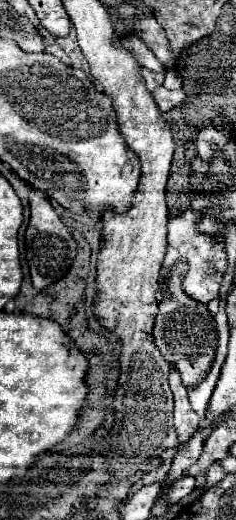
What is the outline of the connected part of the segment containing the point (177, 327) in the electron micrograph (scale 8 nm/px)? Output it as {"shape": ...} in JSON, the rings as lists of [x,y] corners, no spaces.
{"shape":[[[181,259],[173,271],[171,277],[165,281],[165,287],[161,289],[163,293],[169,293],[169,299],[157,301],[159,305],[159,313],[155,317],[155,327],[153,327],[153,341],[157,345],[157,349],[163,353],[165,361],[171,363],[179,375],[181,375],[181,383],[185,387],[195,387],[199,385],[207,373],[211,371],[211,365],[215,361],[215,351],[217,351],[217,327],[215,327],[215,317],[209,313],[207,305],[187,297],[187,293],[183,293],[183,273],[187,271],[185,261]]]}

